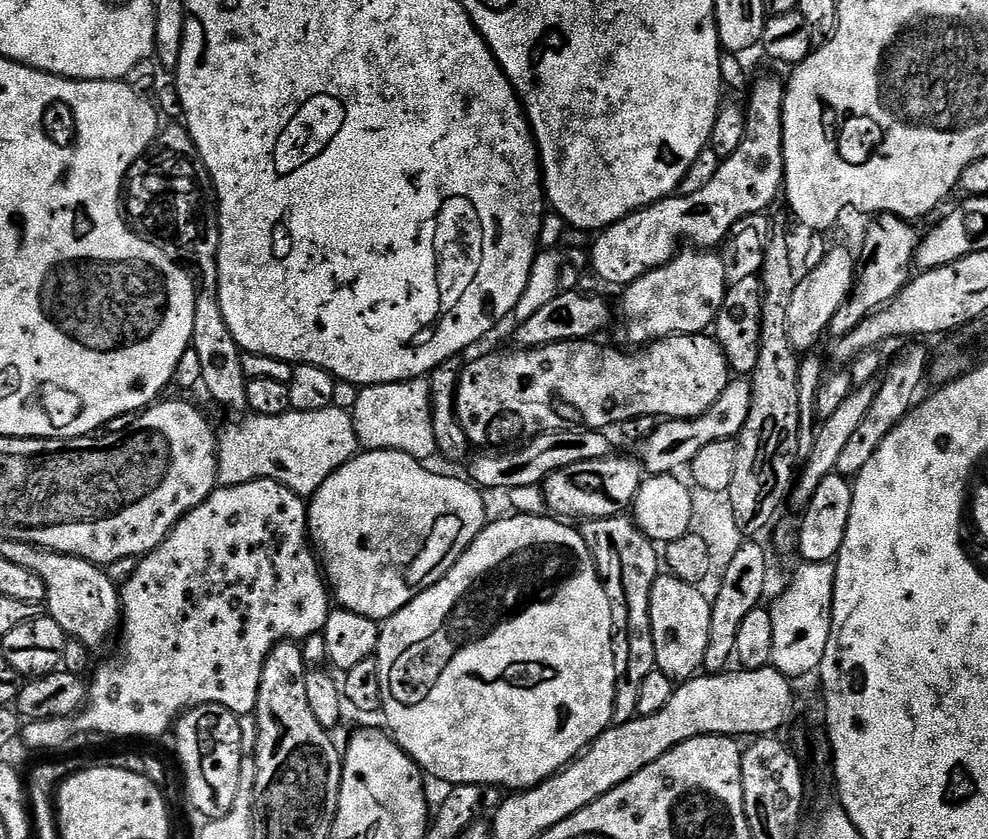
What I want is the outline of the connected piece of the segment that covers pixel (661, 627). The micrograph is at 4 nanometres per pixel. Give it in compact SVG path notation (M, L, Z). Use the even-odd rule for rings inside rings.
M661 574L650 594L651 651L656 651L654 664L673 682L691 680L705 667L706 646L710 642L712 600L700 593L694 584L682 582L671 574Z

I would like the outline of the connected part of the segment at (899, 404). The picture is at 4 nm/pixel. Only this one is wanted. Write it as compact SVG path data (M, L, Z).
M912 348L901 360L893 362L892 369L889 370L888 377L884 380L884 385L879 385L867 418L862 422L862 426L858 426L854 438L842 452L842 458L838 460L836 472L839 475L845 478L855 477L866 466L866 462L870 462L870 458L880 449L880 443L890 434L890 430L894 430L898 424L903 422L904 417L913 411L917 403L916 387L923 382L924 376L926 380L929 372L930 359L928 360L928 352L924 348Z

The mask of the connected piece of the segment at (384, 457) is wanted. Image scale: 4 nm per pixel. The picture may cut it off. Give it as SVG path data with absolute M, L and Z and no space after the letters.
M361 451L353 456L322 482L307 505L308 535L322 561L335 603L377 622L398 614L417 594L439 582L478 538L486 523L480 495L475 483L439 476L410 454Z

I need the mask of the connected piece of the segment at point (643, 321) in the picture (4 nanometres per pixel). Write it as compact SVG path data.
M681 251L673 256L669 264L655 268L653 272L645 274L641 280L636 280L623 289L620 308L624 316L626 338L630 343L647 346L654 340L663 340L664 337L673 334L700 334L715 325L716 315L720 313L720 307L724 304L730 287L727 280L727 268L715 251L688 251L692 252Z

